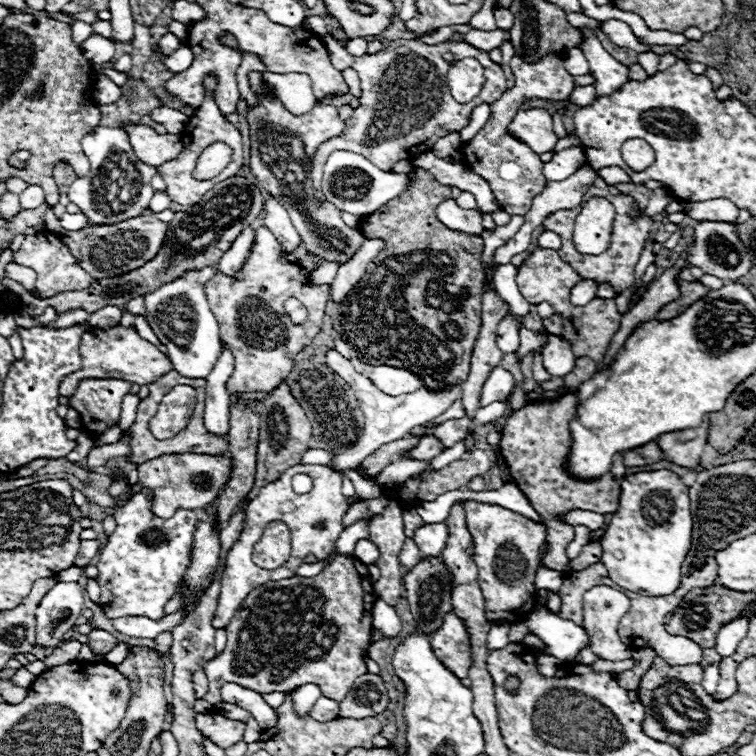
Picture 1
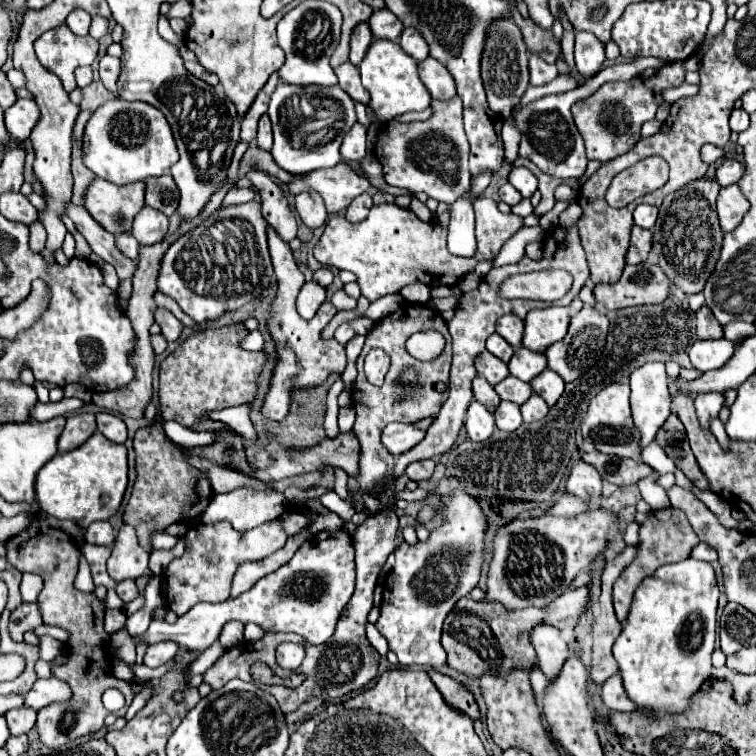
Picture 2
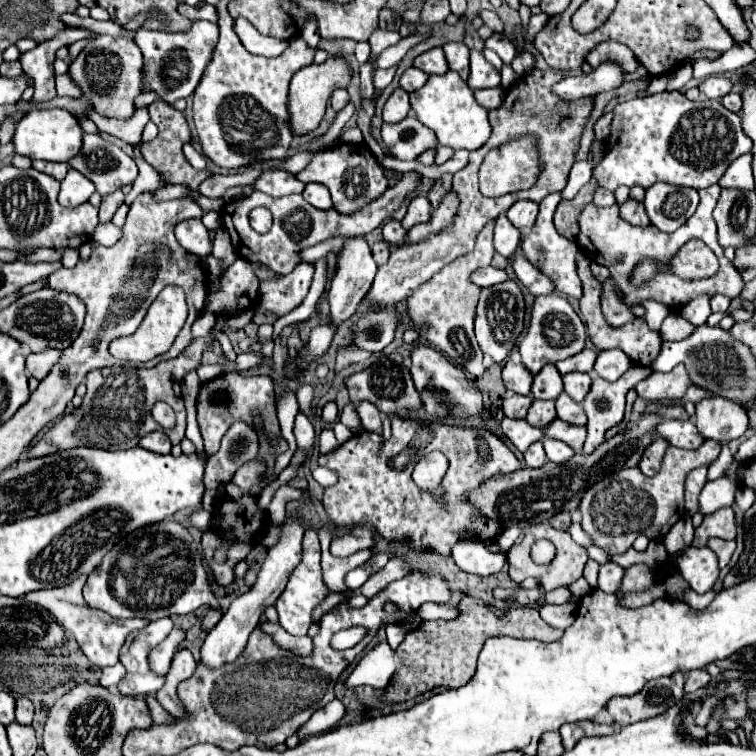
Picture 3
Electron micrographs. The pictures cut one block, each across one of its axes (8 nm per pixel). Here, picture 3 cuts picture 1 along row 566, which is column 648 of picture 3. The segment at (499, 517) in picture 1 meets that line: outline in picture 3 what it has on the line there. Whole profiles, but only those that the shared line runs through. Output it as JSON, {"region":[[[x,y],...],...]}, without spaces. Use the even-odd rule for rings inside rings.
{"region":[[[706,440],[698,450],[682,450],[670,446],[660,472],[654,478],[642,476],[638,467],[624,468],[612,476],[606,476],[598,484],[592,484],[582,500],[582,530],[592,538],[592,544],[606,550],[608,554],[626,552],[638,534],[646,534],[650,540],[662,538],[670,528],[684,518],[684,480],[690,470],[710,464],[720,454],[720,444]]]}

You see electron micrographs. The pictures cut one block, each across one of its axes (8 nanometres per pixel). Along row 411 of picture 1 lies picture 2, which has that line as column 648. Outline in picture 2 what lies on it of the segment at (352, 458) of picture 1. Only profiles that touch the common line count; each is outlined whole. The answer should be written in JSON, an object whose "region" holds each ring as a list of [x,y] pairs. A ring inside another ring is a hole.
{"region":[[[648,362],[630,374],[632,418],[640,430],[640,448],[646,448],[671,414],[668,375],[662,362]]]}

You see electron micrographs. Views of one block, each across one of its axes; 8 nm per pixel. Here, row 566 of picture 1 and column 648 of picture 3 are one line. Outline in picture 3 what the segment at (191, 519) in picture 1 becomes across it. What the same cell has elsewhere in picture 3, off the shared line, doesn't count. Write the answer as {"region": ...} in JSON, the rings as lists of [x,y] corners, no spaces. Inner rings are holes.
{"region":[[[662,92],[662,94],[652,94],[648,98],[634,98],[618,104],[614,108],[612,130],[616,132],[616,140],[608,144],[602,162],[594,168],[596,182],[612,192],[622,184],[630,188],[636,184],[650,188],[656,182],[708,188],[722,178],[728,164],[732,164],[738,156],[750,152],[752,148],[752,142],[744,136],[740,128],[738,114],[732,114],[724,106],[718,106],[710,100],[690,102],[682,92]]]}

